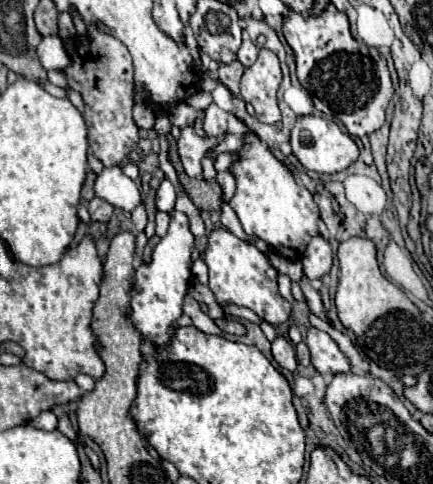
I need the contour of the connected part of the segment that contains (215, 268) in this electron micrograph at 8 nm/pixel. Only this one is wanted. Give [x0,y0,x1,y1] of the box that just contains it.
[203,228,291,324]

